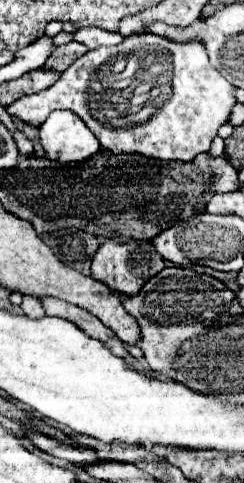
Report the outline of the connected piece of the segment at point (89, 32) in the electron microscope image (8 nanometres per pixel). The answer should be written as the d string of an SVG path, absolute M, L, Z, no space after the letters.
M84 27L84 29L78 29L74 33L74 39L78 43L84 43L88 49L98 49L102 45L116 45L116 43L120 43L122 35L104 31L100 27Z

